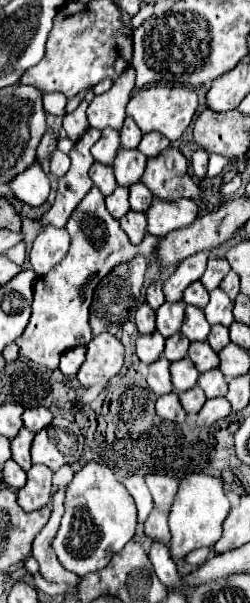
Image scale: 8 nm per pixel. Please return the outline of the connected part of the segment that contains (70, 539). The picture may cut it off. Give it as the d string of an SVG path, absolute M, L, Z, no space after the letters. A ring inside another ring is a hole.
M88 462L74 474L66 490L66 512L52 542L60 564L76 576L86 576L104 568L110 558L132 540L136 530L136 506L128 490L116 480L108 466Z

